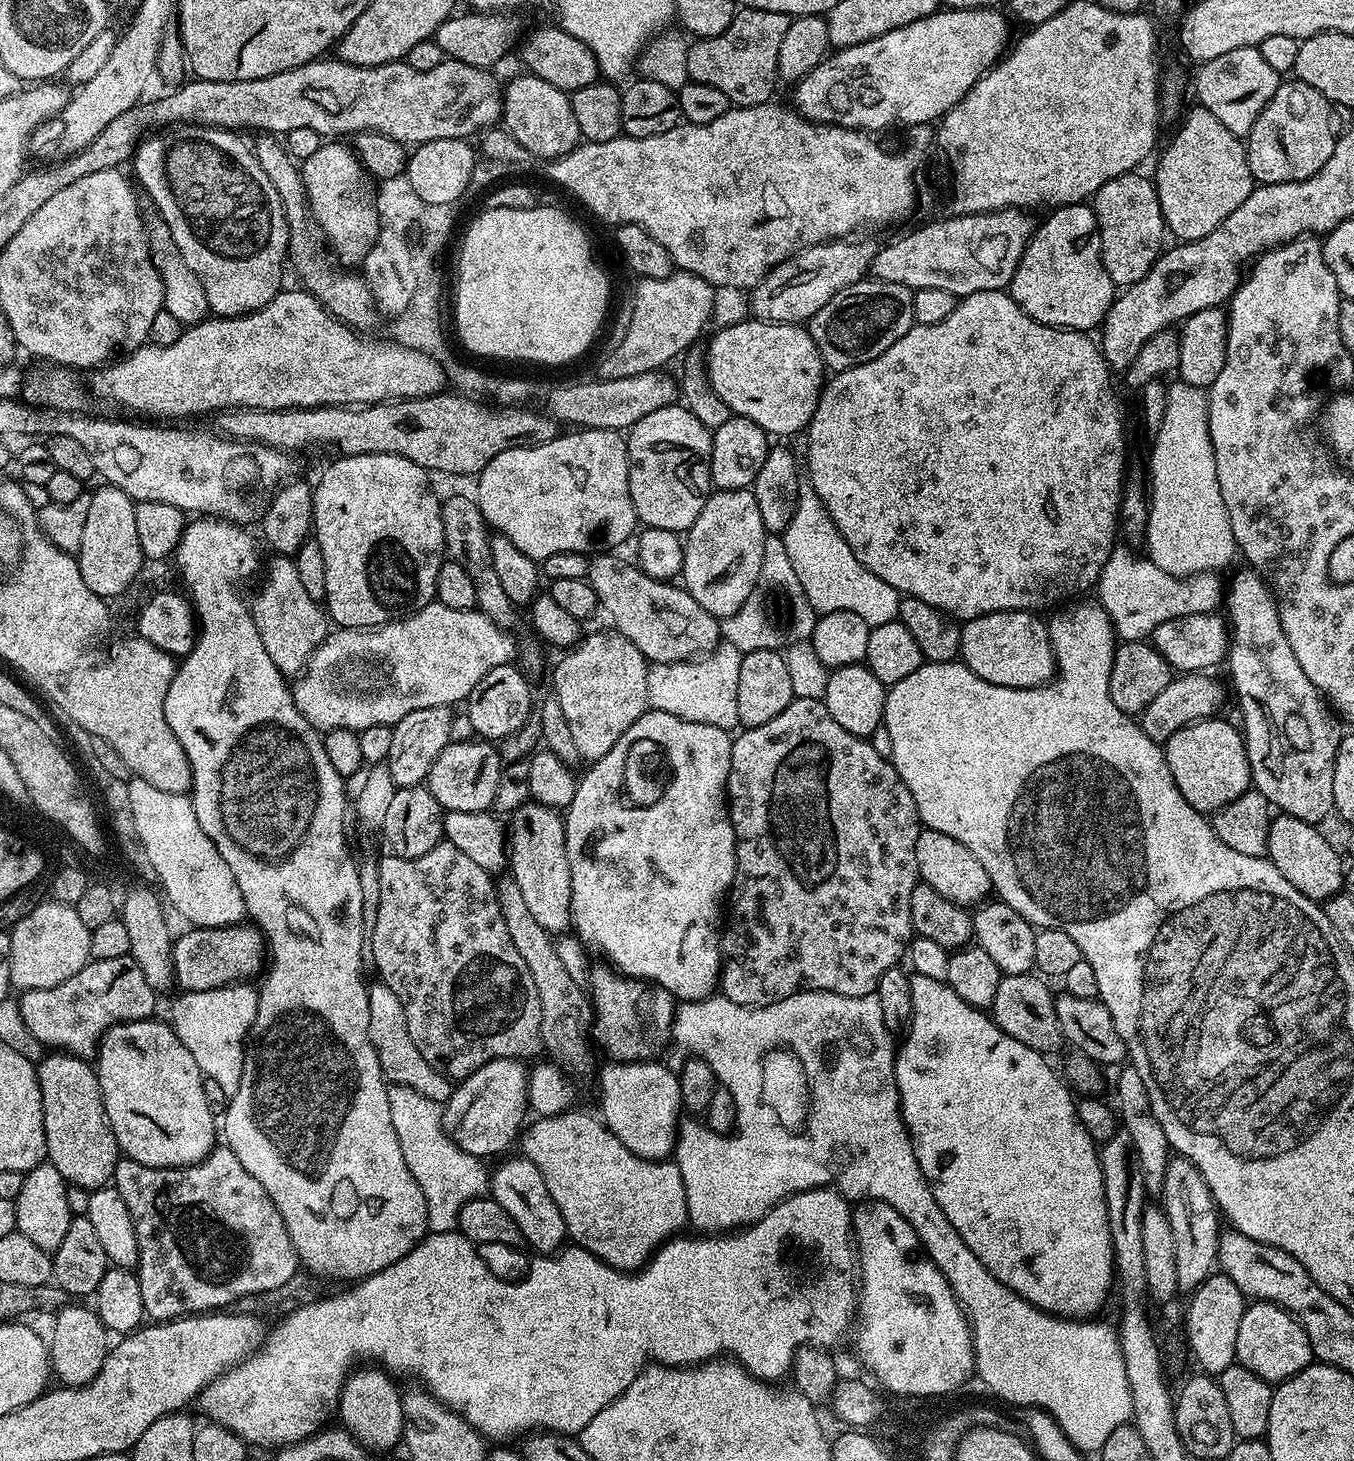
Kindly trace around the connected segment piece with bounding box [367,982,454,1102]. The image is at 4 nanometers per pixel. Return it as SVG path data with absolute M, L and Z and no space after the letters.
M383 982L369 983L368 1001L370 1002L370 1042L378 1054L380 1071L393 1085L409 1087L427 1099L447 1102L452 1096L453 1081L445 1076L441 1069L430 1066L422 1054L418 1054L418 1046L414 1046L414 1038L410 1038L410 1026L406 1024L406 1010L402 1010L402 1002L398 1002L398 994L390 990Z

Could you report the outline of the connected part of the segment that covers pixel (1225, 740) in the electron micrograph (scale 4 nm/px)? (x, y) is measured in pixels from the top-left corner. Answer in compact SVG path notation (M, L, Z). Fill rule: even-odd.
M1209 718L1187 724L1162 745L1170 774L1182 798L1186 798L1186 802L1190 802L1194 810L1205 814L1226 806L1234 798L1249 791L1252 784L1252 771L1241 729L1220 719Z

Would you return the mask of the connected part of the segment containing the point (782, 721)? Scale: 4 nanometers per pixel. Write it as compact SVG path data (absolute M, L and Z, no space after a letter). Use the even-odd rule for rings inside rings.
M793 698L790 702L790 706L786 706L786 710L782 710L782 714L778 714L778 718L770 718L770 722L766 722L762 726L744 728L741 733L740 737L737 735L732 741L730 774L728 775L728 790L726 793L728 815L732 818L734 834L736 835L736 876L732 879L730 904L736 907L736 912L740 915L740 920L732 920L729 924L727 921L726 927L722 932L720 942L722 967L718 981L719 991L726 998L730 998L730 1002L738 1002L747 1008L761 1008L767 1004L773 1004L774 1002L778 1002L780 997L793 996L795 992L833 992L834 994L842 994L843 996L873 995L878 986L878 978L886 970L897 967L897 965L901 963L900 960L902 960L902 957L905 955L906 949L914 936L912 931L912 919L910 918L910 894L918 882L916 847L918 846L918 834L922 830L922 825L920 823L920 815L916 809L916 803L910 794L910 790L906 786L906 782L902 782L902 778L892 764L891 759L879 755L877 751L874 750L874 746L871 745L868 738L850 734L850 730L842 730L842 726L838 726L838 722L834 722L834 718L830 718L830 710L826 710L823 700L811 700L810 698L798 700Z

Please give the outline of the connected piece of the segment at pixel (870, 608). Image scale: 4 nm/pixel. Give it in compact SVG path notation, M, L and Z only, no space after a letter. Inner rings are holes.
M801 483L794 518L790 518L790 526L786 526L782 537L787 557L794 566L802 590L817 613L858 614L858 618L869 629L899 617L901 593L896 592L894 586L882 582L882 578L870 574L870 570L866 570L866 566L854 558L854 550L846 546L846 538L842 538L838 526L834 526L822 498L818 498L818 494L812 491L811 484Z

